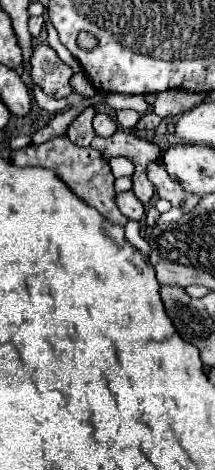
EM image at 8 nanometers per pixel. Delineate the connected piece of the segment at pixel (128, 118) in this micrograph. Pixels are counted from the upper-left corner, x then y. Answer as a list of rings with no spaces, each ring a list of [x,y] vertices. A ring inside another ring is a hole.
[[[131,109],[117,111],[117,123],[121,129],[133,129],[139,119],[141,119],[141,115],[137,111],[131,111]]]

